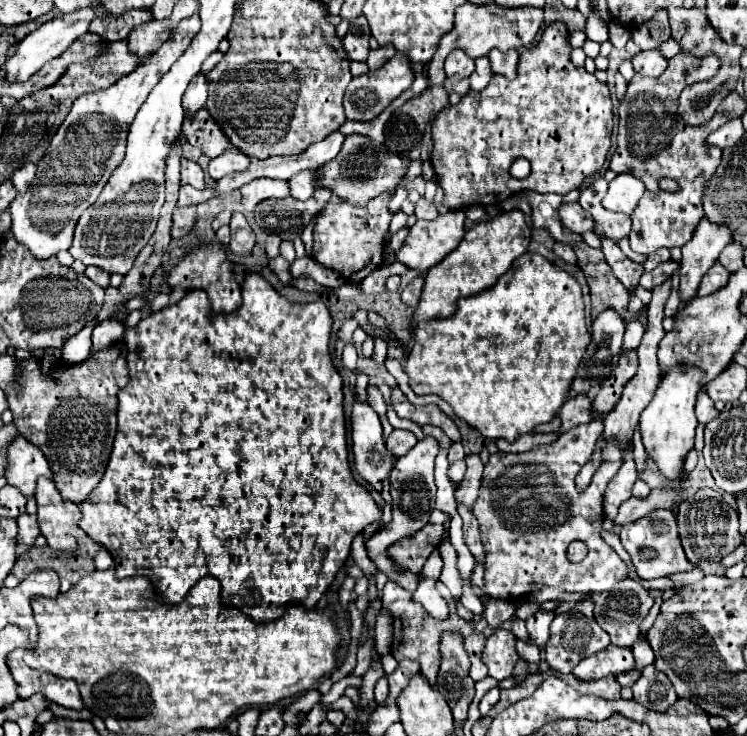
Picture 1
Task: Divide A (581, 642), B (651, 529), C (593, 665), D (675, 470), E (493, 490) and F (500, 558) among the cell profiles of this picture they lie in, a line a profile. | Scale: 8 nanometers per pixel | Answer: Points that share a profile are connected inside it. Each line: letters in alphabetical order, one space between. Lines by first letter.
A
B
C
D
E F

